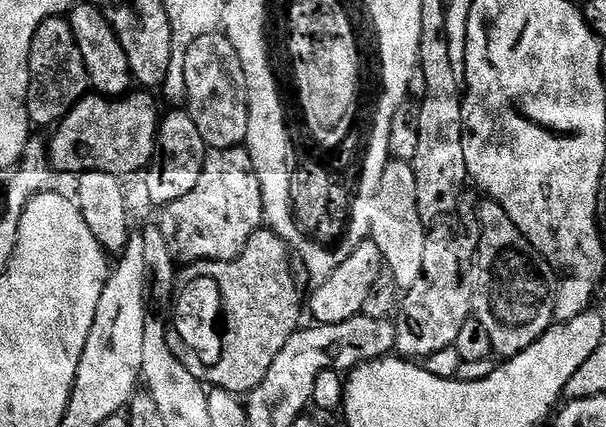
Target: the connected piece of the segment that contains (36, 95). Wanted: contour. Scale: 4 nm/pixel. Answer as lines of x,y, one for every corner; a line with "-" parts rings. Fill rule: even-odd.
53,18
42,22
30,50
30,74
32,85
28,88
28,118
37,129
51,129
59,124
78,101
89,95
88,67
67,19

